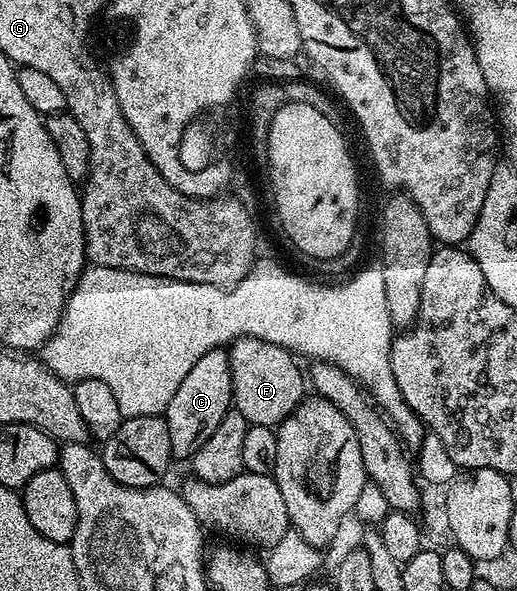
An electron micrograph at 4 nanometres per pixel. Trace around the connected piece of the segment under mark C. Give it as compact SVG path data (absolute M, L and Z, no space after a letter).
M219 348L212 352L204 352L200 360L184 376L180 388L176 388L176 396L172 396L164 417L168 424L168 436L172 439L174 458L193 459L195 452L216 432L220 420L232 408L234 393L232 392L232 368L230 356L225 349Z

